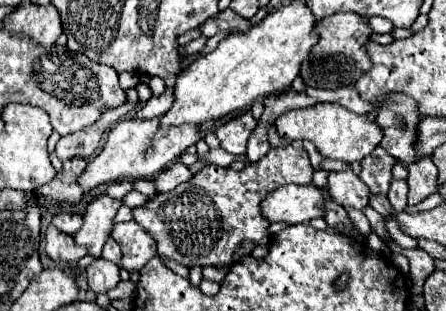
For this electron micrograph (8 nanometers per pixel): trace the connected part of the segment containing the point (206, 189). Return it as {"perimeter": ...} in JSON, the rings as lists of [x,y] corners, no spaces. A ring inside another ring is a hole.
{"perimeter":[[[301,145],[277,147],[241,171],[207,165],[191,181],[173,191],[157,193],[141,207],[133,207],[131,215],[157,241],[157,255],[161,259],[173,259],[185,267],[211,265],[215,269],[231,269],[233,255],[243,243],[253,243],[255,247],[271,245],[269,219],[261,213],[263,199],[275,187],[289,181],[305,181],[307,185],[311,175],[313,167]]]}

